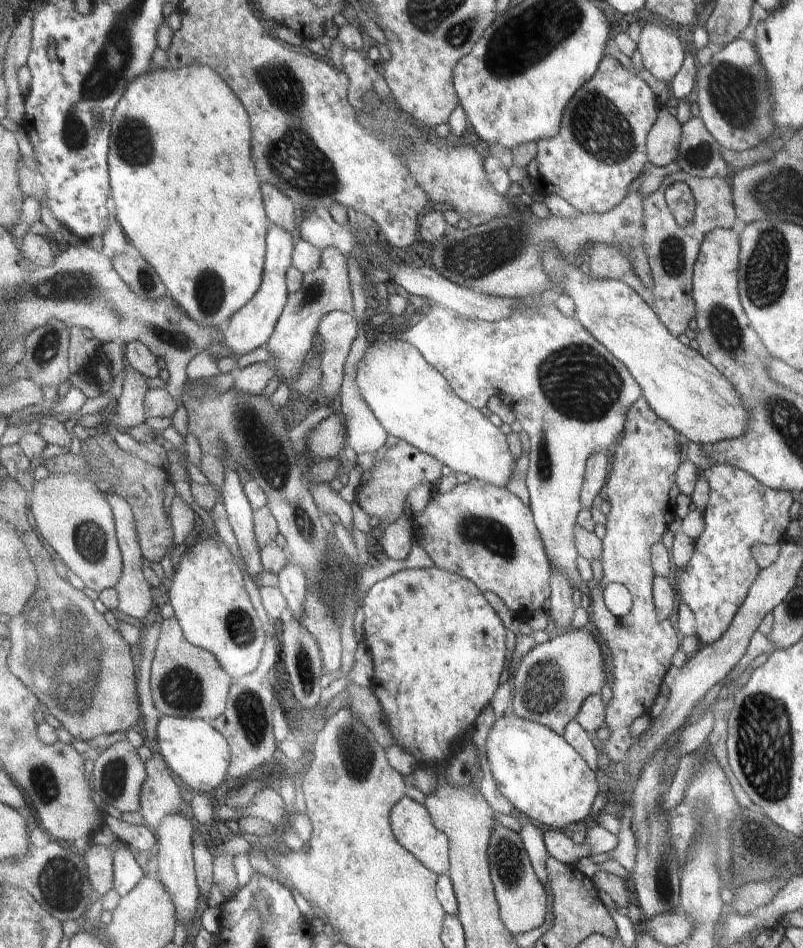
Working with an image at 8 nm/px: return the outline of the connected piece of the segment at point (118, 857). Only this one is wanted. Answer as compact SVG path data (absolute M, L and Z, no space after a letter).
M117 840L114 848L114 888L124 897L144 879L138 860L133 856L132 849L121 840Z

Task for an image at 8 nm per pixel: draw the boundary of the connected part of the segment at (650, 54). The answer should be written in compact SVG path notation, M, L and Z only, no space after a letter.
M651 23L643 26L637 42L644 68L668 87L682 70L686 59L686 48L682 42L677 32Z

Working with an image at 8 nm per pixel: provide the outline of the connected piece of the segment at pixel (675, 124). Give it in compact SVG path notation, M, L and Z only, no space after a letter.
M661 107L658 122L651 129L648 139L649 165L663 167L678 159L683 136L682 126L667 107Z

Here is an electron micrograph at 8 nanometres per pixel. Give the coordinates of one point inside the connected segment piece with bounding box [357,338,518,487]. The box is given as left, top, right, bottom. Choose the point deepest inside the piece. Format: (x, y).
(413, 400)

